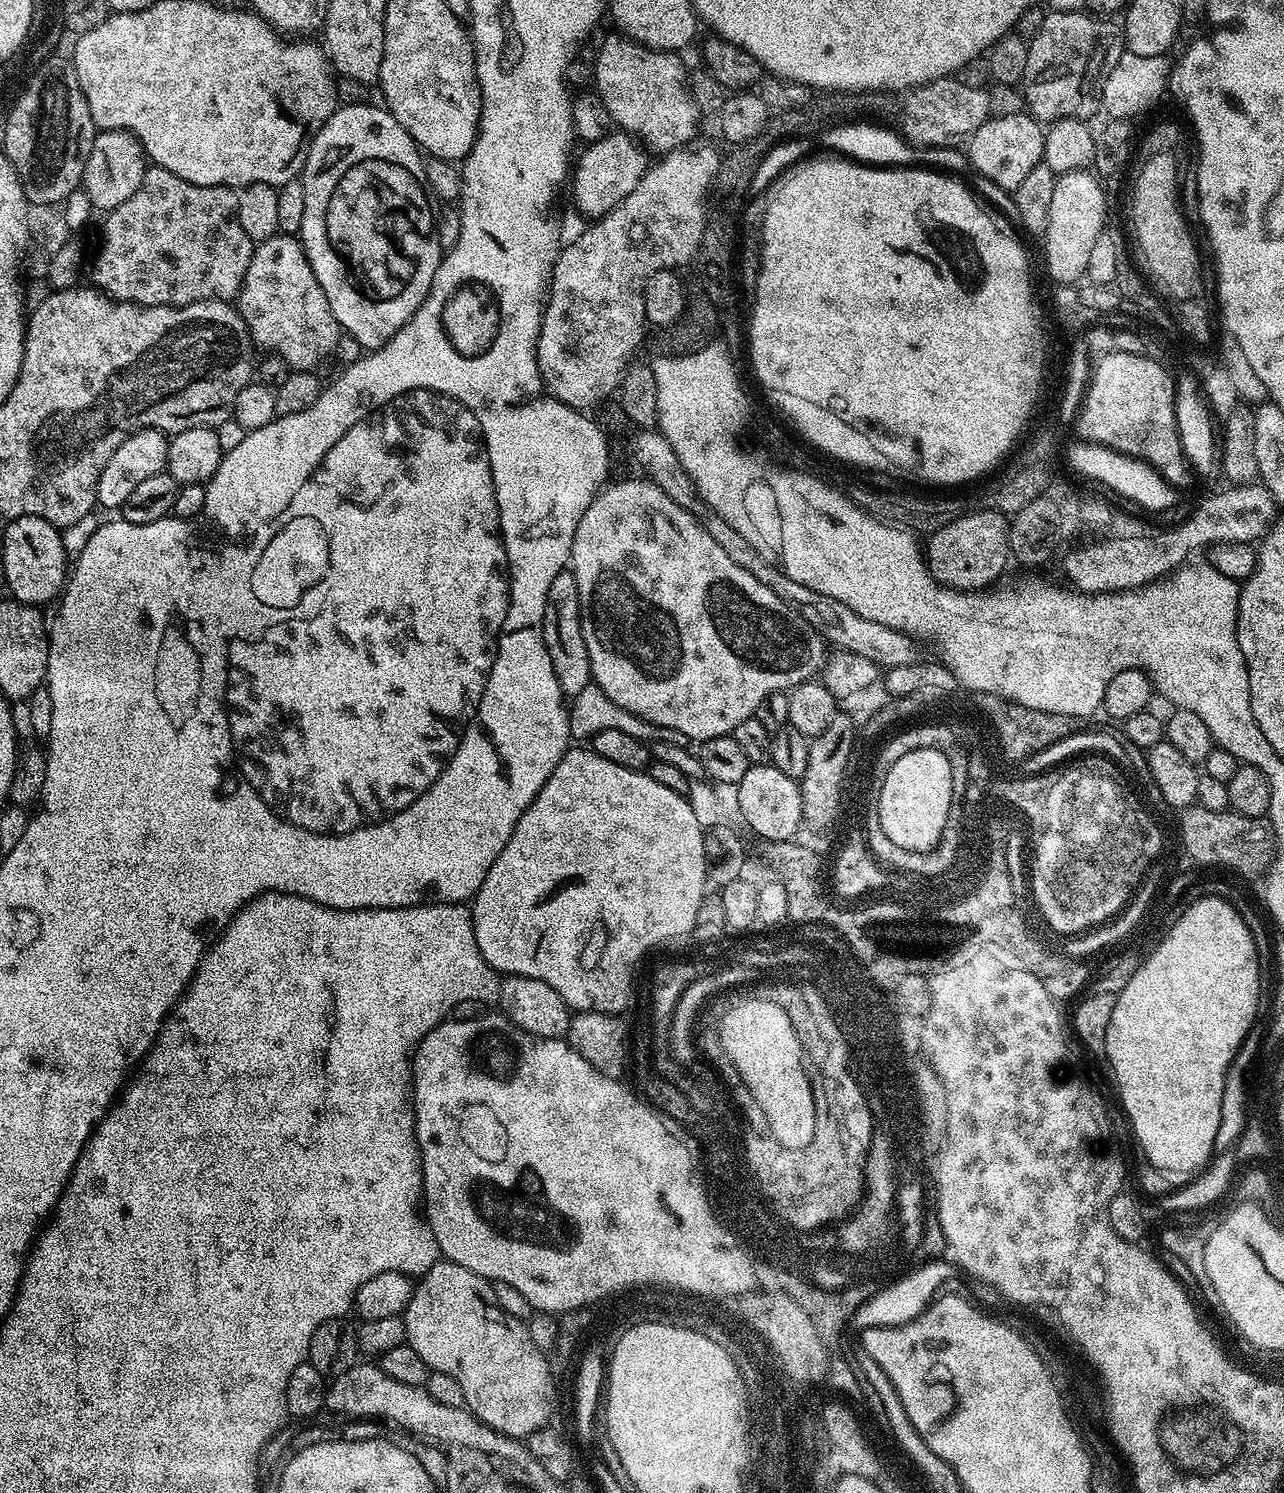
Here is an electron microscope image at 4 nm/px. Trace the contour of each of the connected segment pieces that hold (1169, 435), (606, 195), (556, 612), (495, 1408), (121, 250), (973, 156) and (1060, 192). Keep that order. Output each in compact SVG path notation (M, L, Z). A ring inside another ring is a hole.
M1134 353L1110 354L1091 369L1087 391L1078 413L1074 428L1080 431L1079 439L1090 444L1101 444L1103 448L1112 448L1124 456L1132 456L1148 464L1159 472L1167 484L1177 490L1183 490L1194 477L1194 469L1184 455L1180 441L1178 422L1175 420L1176 385L1174 376L1165 365L1151 360L1148 356Z
M619 130L609 131L601 140L593 140L585 148L588 149L577 164L575 161L570 172L572 196L576 199L575 207L585 217L599 218L614 210L614 206L618 206L622 198L626 198L626 194L630 194L634 186L638 186L650 167L650 160L647 160L649 157L645 149L633 137Z
M570 570L558 573L550 582L544 611L544 641L550 654L550 666L554 666L554 678L558 678L558 686L565 697L582 694L582 690L586 690L586 686L593 683L592 667L590 654L586 650L586 638L582 638L578 582Z
M440 1258L430 1270L426 1270L415 1281L410 1302L402 1313L406 1325L406 1343L426 1362L432 1372L450 1374L458 1386L462 1386L464 1403L486 1426L498 1430L507 1436L527 1438L540 1428L549 1427L552 1407L558 1401L558 1395L548 1384L548 1368L544 1368L542 1356L536 1356L538 1346L528 1333L525 1321L514 1318L498 1306L494 1298L492 1284L484 1277L474 1274L466 1266Z
M149 167L142 186L122 206L111 209L104 220L100 249L92 264L91 283L113 300L139 304L142 308L166 306L181 308L199 300L231 301L239 297L246 278L254 241L238 222L237 189L222 186L198 186L170 174L165 168Z
M1012 114L1010 117L991 117L982 125L966 145L969 165L981 173L983 179L994 182L1011 194L1021 182L1041 164L1044 158L1045 129L1031 115ZM1040 127L1040 128L1039 128Z
M1091 171L1065 172L1057 175L1054 195L1050 202L1050 222L1042 237L1044 264L1048 267L1049 274L1056 279L1054 281L1057 285L1072 286L1077 283L1076 279L1084 276L1086 262L1090 258L1090 250L1093 248L1098 234L1105 231L1104 216L1107 217L1109 212L1104 200L1103 186Z

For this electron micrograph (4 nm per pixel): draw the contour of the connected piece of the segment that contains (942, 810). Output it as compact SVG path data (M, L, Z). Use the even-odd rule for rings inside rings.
M914 748L912 753L901 751L898 756L885 771L880 798L881 828L895 846L928 854L940 838L942 840L950 824L953 807L951 764L934 748Z

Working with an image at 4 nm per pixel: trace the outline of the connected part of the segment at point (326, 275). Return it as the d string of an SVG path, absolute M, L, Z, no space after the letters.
M372 103L337 107L312 139L302 173L306 214L302 214L298 233L334 318L341 329L358 338L366 350L375 350L390 342L390 338L410 322L426 294L430 294L442 255L438 216L432 213L434 200L423 169L421 149L387 107Z

